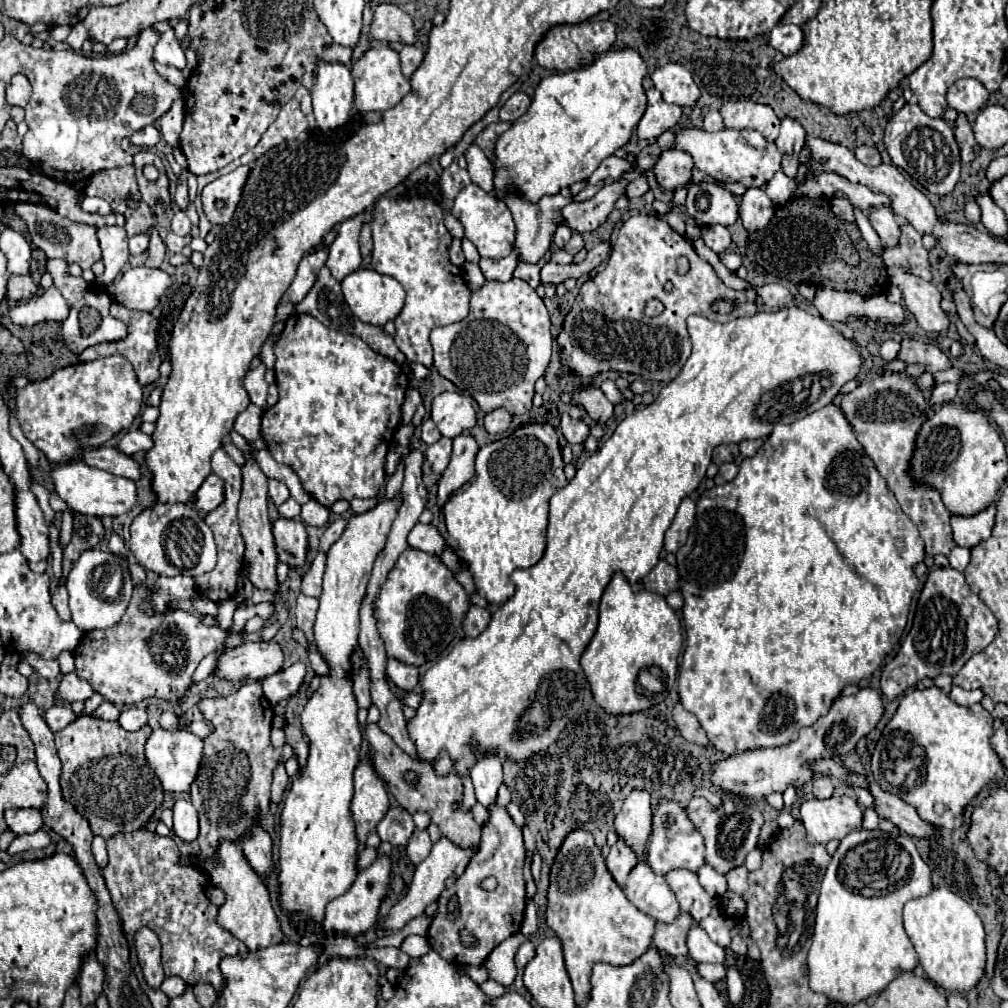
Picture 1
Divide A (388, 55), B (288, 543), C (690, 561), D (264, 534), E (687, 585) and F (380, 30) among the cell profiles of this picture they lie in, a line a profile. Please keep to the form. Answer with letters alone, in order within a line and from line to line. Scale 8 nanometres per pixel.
A
B
C E
D
F

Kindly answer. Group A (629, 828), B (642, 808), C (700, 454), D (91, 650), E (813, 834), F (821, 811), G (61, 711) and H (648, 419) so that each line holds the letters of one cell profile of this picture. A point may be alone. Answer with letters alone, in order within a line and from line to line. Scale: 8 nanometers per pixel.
A B
C H
D
E F
G

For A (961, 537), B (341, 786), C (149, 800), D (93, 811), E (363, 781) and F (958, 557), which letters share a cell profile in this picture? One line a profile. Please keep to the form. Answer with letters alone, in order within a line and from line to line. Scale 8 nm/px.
A
B
C D
E
F

